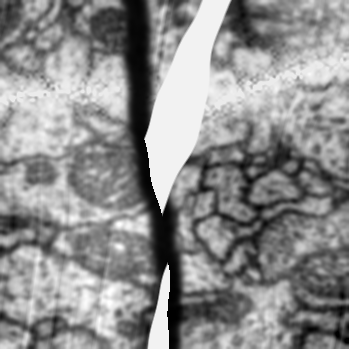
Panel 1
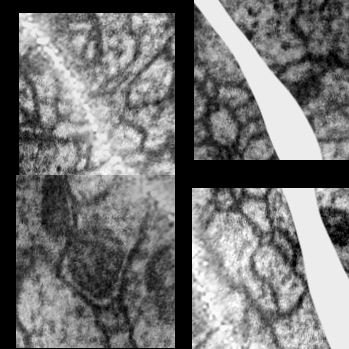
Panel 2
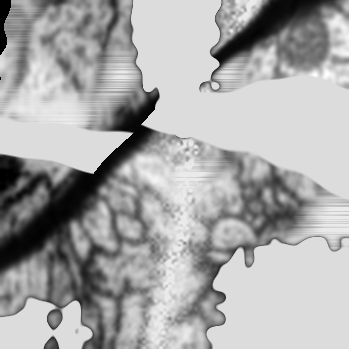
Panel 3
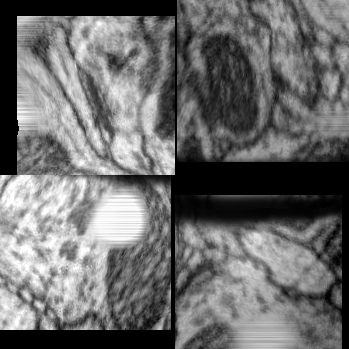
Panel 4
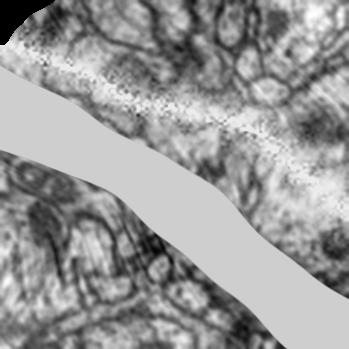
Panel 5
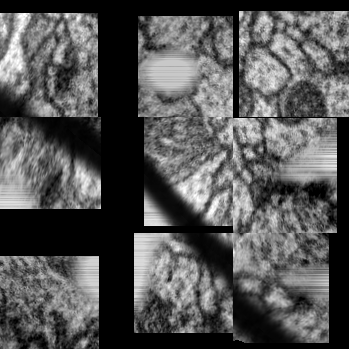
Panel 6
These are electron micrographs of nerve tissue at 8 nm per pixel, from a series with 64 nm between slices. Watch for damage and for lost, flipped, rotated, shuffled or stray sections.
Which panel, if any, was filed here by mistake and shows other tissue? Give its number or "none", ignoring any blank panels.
4

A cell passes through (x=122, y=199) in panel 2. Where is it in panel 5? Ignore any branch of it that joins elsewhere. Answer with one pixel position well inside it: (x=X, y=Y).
(x=37, y=178)

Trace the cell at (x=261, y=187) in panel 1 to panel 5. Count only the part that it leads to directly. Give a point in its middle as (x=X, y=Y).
(x=187, y=293)

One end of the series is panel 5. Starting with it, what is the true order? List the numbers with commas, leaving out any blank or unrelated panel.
5, 2, 1, 6, 3

